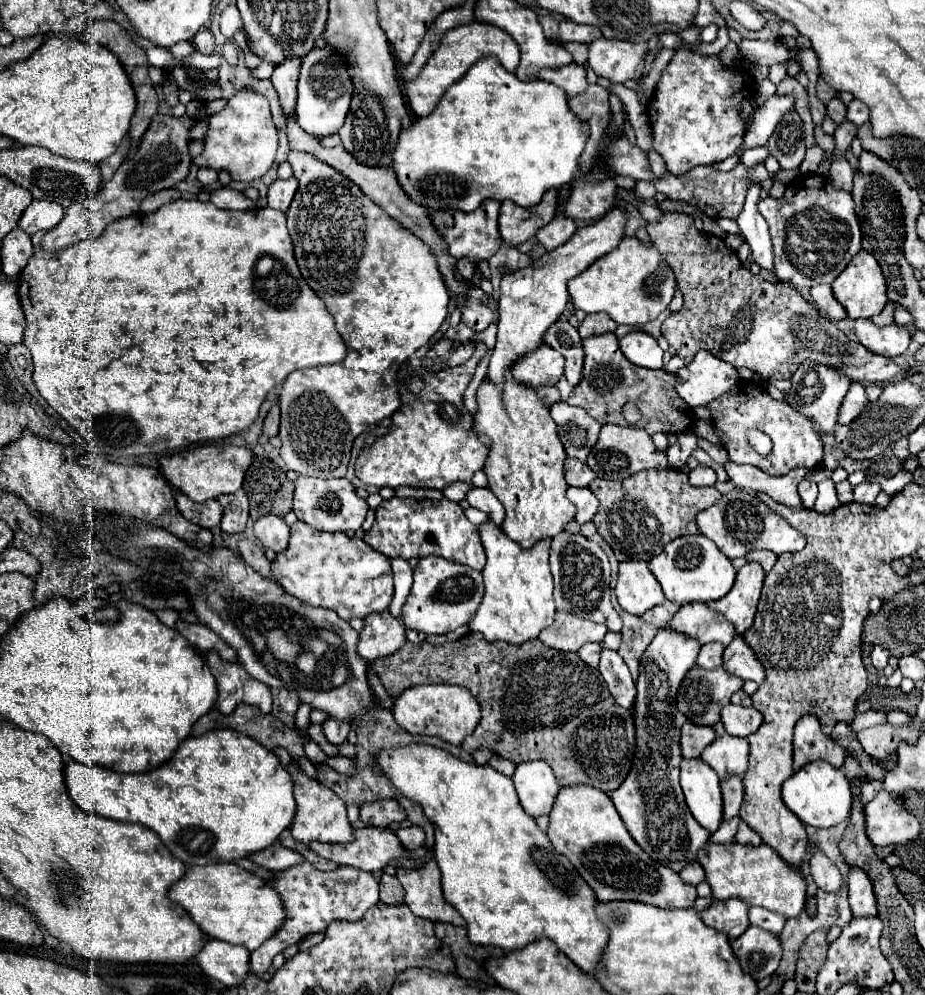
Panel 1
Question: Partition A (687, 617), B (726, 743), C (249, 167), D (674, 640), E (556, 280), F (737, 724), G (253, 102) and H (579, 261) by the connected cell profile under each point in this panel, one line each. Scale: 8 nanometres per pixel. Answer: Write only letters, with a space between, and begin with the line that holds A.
A
B
C G
D
E H
F

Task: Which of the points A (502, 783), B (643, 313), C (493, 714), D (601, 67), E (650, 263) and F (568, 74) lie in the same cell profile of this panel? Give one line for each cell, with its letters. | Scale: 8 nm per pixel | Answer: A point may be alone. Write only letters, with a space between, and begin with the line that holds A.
A
B E
C
D
F

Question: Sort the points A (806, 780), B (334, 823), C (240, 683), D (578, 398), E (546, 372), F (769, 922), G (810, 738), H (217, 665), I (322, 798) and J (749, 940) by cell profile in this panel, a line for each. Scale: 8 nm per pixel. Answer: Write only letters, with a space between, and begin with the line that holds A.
A
B I
C H
D
E
F
G
J

